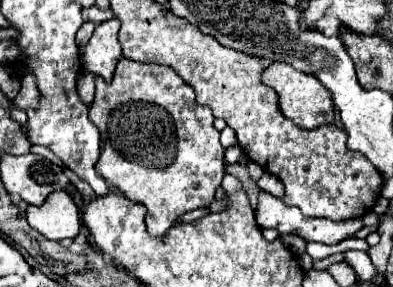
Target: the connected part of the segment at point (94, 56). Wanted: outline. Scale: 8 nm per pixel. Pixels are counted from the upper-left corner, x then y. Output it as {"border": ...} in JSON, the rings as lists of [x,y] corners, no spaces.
{"border":[[[116,17],[100,23],[94,35],[90,37],[88,45],[80,49],[84,67],[90,73],[100,75],[104,81],[112,79],[116,63],[122,57],[122,49],[118,43],[118,29],[120,29],[120,21],[116,21]]]}

